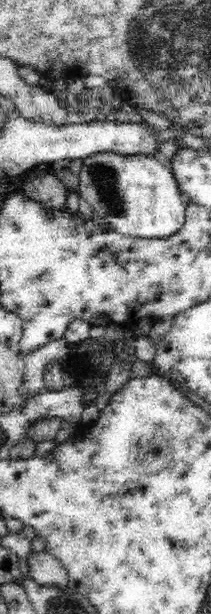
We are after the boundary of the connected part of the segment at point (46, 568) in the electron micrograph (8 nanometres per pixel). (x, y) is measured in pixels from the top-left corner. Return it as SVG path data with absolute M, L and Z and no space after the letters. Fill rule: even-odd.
M47 550L30 553L28 557L29 576L42 587L68 588L68 574L64 565Z

